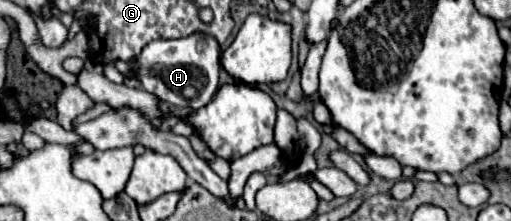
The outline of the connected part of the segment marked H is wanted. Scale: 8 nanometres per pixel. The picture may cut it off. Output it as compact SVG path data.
M191 34L187 38L179 38L179 40L153 40L149 42L143 52L139 54L137 60L133 62L115 62L113 66L125 74L125 76L137 76L143 84L143 90L155 94L159 100L169 102L173 106L181 106L181 108L191 108L191 110L199 110L203 108L217 92L219 88L219 44L215 42L215 38L207 38L205 34Z

